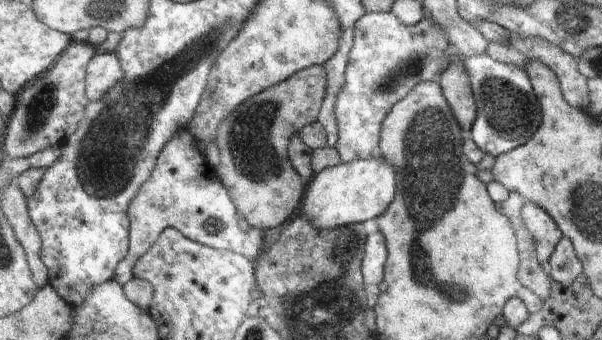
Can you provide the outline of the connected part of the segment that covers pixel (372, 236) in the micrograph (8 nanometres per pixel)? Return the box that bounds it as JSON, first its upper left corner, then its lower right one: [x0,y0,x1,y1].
[362,219,387,310]

